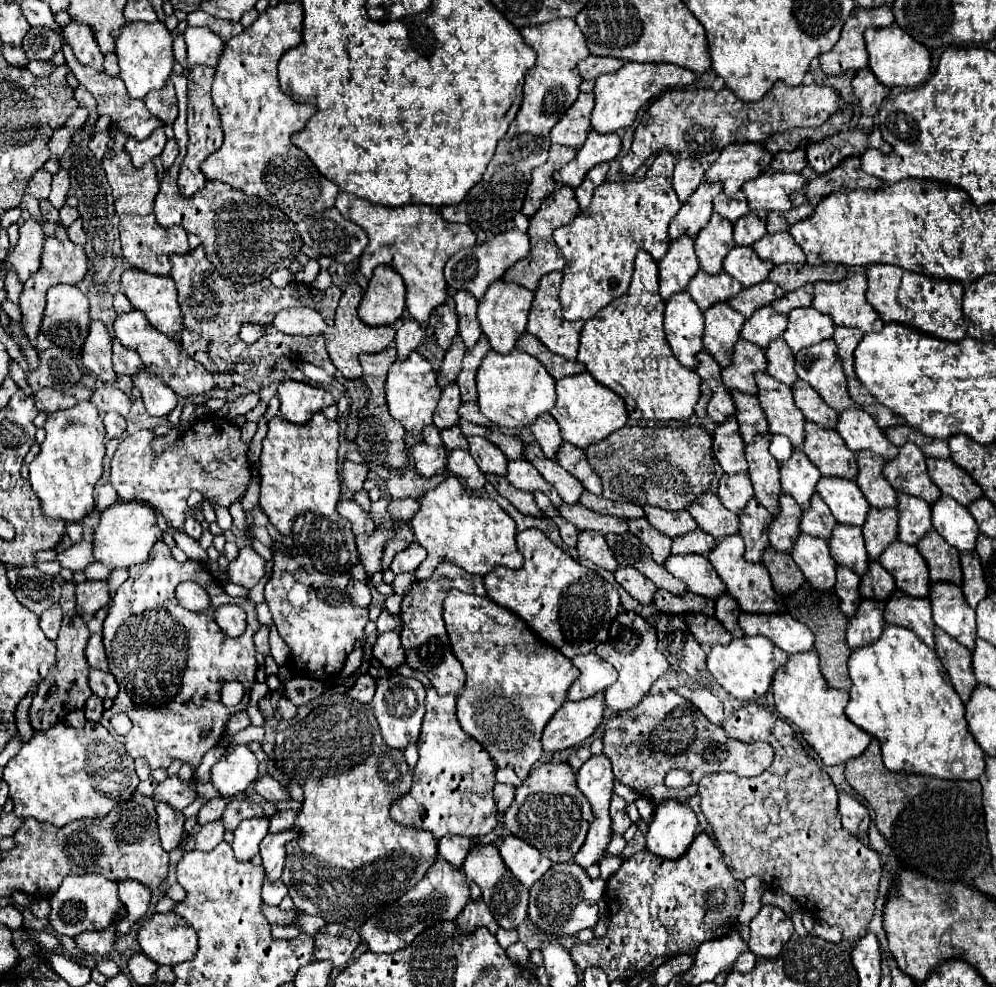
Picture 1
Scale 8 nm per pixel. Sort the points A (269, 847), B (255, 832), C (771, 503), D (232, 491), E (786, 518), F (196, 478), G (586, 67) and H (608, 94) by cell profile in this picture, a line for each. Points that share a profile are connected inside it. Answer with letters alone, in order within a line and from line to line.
A
B
C
D F
E
G
H

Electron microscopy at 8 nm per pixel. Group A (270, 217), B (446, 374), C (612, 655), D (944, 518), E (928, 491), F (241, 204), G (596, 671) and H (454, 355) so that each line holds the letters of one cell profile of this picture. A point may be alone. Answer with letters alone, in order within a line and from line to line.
A F
B H
C
D
E
G

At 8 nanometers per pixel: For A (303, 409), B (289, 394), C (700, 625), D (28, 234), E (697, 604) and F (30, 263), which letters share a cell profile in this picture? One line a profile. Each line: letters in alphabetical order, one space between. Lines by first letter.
A B
C
D F
E

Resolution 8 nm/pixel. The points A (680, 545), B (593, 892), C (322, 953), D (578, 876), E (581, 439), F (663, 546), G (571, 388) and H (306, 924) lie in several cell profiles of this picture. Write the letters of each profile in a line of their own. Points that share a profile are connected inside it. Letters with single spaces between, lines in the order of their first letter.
A
B D
C
E G
F
H

